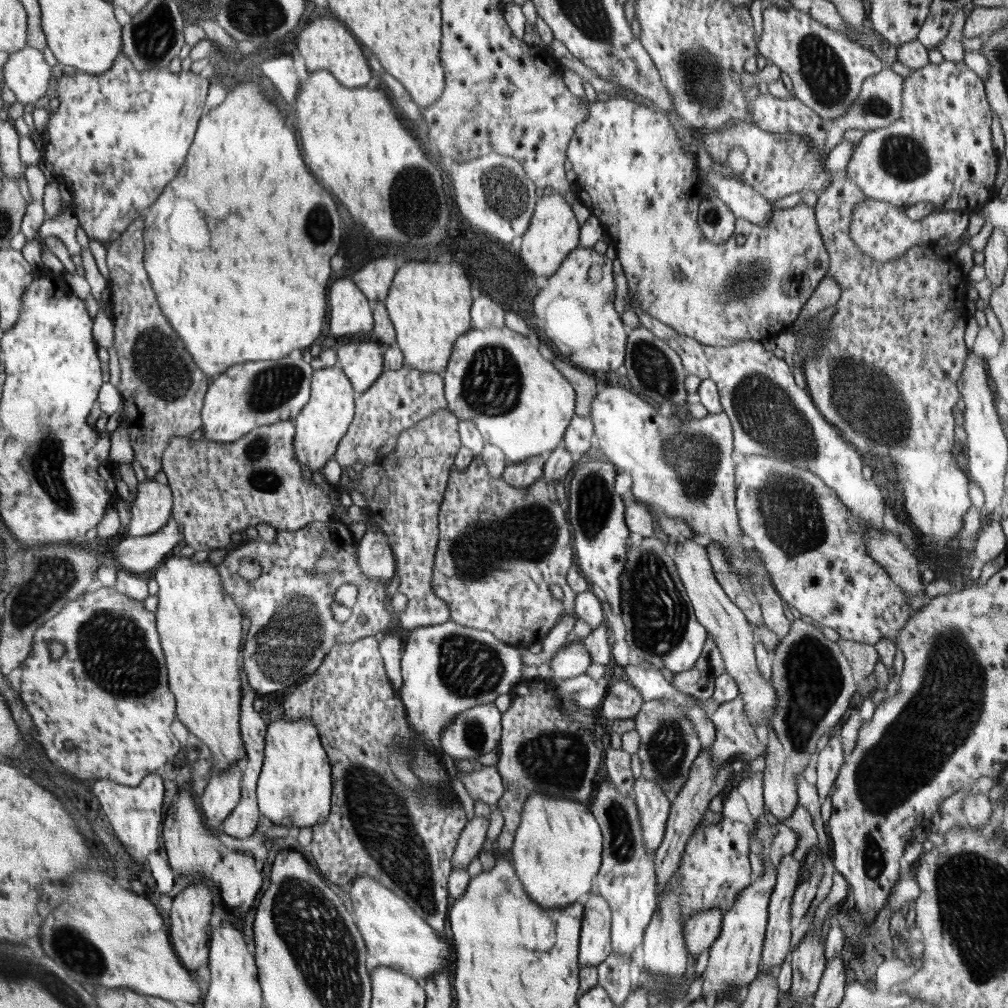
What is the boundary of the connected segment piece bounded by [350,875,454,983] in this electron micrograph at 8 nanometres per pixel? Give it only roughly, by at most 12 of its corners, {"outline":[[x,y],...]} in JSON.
{"outline":[[368,875],[355,923],[378,964],[419,983],[453,972],[447,940]]}

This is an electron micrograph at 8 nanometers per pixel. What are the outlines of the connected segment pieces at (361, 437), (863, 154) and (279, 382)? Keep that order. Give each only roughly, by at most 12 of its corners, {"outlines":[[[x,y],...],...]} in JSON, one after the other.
{"outlines":[[[384,369],[355,397],[335,459],[373,464],[441,408],[441,373]],[[915,70],[846,175],[867,198],[978,212],[998,189],[985,82]],[[302,349],[215,377],[202,438],[229,443],[310,400]]]}

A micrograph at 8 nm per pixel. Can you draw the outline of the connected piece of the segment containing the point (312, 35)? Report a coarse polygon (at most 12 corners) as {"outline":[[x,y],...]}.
{"outline":[[314,20],[297,48],[309,73],[326,69],[346,88],[370,82],[354,36]]}

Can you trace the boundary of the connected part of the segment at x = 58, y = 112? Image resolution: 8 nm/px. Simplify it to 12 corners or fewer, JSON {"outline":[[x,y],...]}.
{"outline":[[211,78],[57,79],[43,160],[89,240],[178,174]]}

